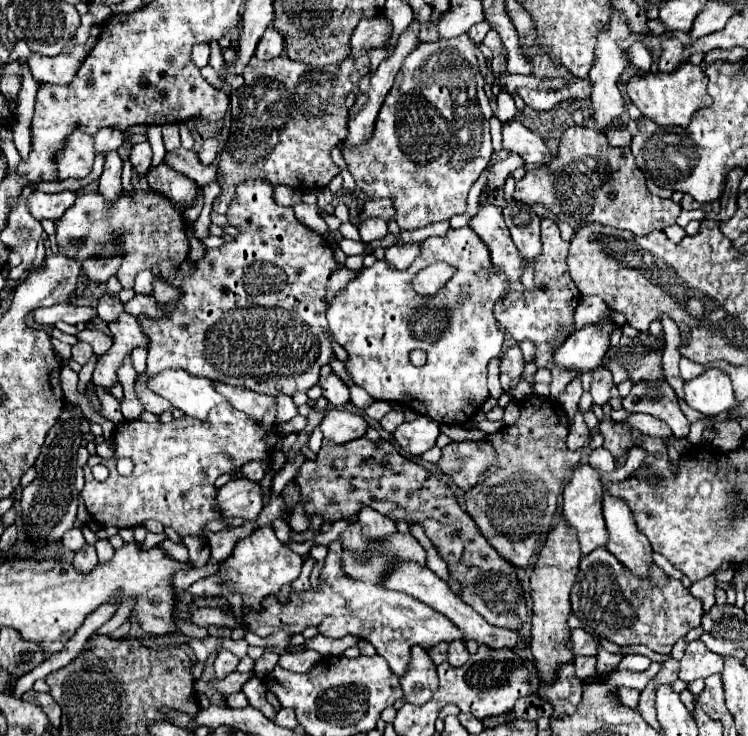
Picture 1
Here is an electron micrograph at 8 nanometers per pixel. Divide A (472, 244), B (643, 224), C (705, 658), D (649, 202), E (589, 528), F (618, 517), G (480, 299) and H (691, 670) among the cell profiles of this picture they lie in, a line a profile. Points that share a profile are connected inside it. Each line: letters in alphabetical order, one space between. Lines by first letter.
A G
B D
C H
E
F

